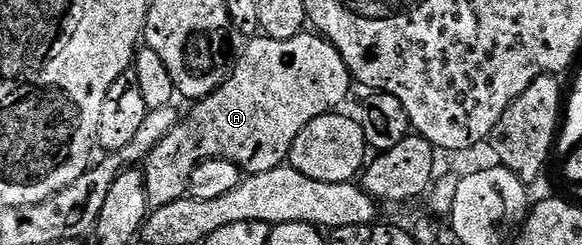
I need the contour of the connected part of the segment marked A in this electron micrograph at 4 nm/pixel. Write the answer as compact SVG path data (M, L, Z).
M304 31L291 39L275 39L266 35L248 40L243 54L238 54L230 75L207 97L200 97L194 102L177 127L153 147L153 151L142 166L147 203L152 210L165 207L188 196L190 179L194 169L203 161L229 160L244 174L250 175L261 171L273 171L284 164L290 155L293 141L305 127L319 116L338 110L343 100L351 93L353 78L347 69L345 59L326 37L314 32Z

